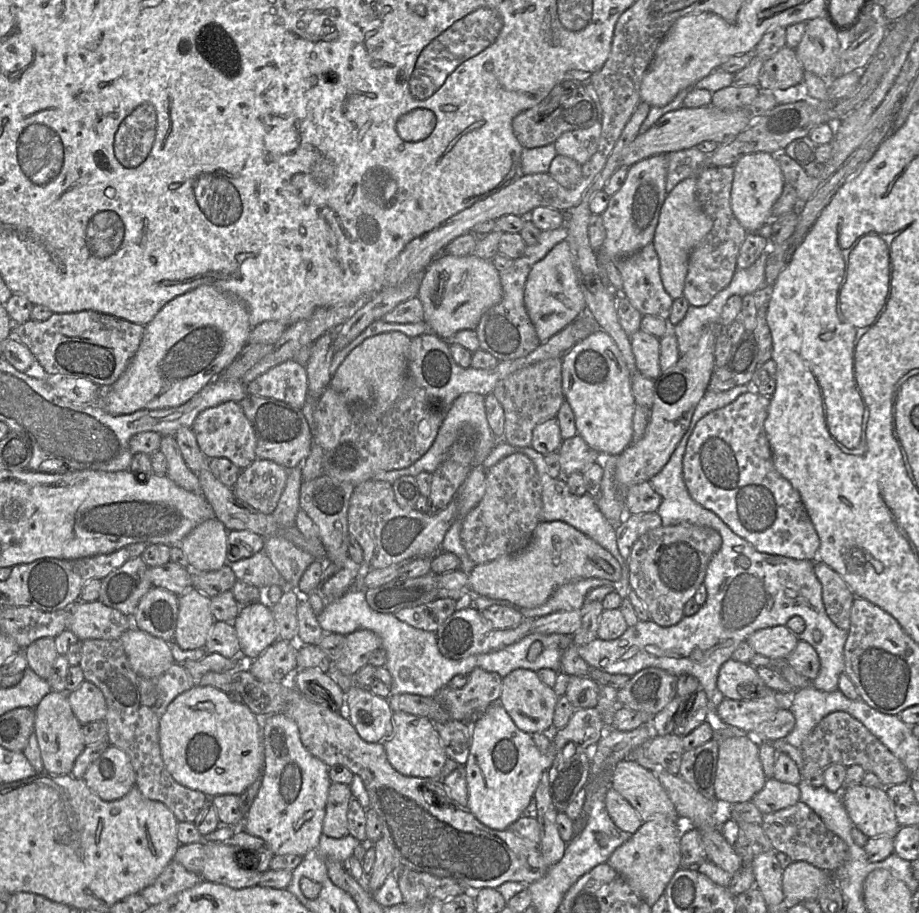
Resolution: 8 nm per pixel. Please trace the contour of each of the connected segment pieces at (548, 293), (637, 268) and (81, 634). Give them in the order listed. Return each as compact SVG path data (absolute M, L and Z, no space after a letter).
M566 239L556 244L532 267L524 289L524 304L541 344L587 310L579 286L573 254Z
M653 242L647 244L639 251L617 259L615 261L623 283L625 297L642 316L653 316L668 320L673 299L665 291L660 277L660 262Z
M78 600L74 604L66 607L71 607L71 616L67 629L76 635L80 641L87 639L118 640L126 630L133 626L132 619L129 616L124 615L112 607L106 606L98 600L92 602L82 602Z

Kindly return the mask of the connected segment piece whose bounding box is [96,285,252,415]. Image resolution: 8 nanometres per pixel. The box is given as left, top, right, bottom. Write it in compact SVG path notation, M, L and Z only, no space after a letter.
M200 285L167 302L145 326L143 337L124 373L112 385L102 387L96 402L113 415L130 414L141 409L177 407L218 378L248 344L251 332L245 305L212 285Z

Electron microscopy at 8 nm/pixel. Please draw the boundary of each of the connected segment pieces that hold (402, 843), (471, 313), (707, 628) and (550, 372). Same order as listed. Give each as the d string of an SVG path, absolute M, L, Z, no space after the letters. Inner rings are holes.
M288 691L287 695L287 705L281 712L285 716L292 719L299 730L300 740L303 746L316 758L324 762L329 768L334 765L343 765L347 767L353 774L358 775L364 784L364 787L368 793L370 808L372 808L378 815L382 823L382 838L385 839L394 858L400 866L404 866L412 871L429 873L441 878L452 878L457 881L461 886L463 886L466 891L477 892L483 888L498 888L505 882L522 882L525 884L531 884L541 879L549 870L550 867L546 865L541 855L539 844L535 844L527 839L521 838L516 835L511 829L506 830L494 830L486 825L482 824L469 810L467 807L463 807L455 802L449 797L446 788L443 785L440 778L419 778L404 776L398 773L388 762L386 757L386 752L383 743L369 743L364 741L357 733L355 728L352 726L348 720L346 713L341 714L338 712L333 712L325 706L319 705L317 703L309 701L300 691Z
M444 253L436 257L425 269L417 297L423 306L426 325L432 333L447 340L461 330L475 330L482 315L502 300L503 290L500 274L491 260L484 260L472 254L460 257Z
M753 384L735 386L719 393L706 390L695 408L687 432L669 461L649 481L661 497L661 504L656 512L662 519L662 526L681 523L705 526L716 530L722 538L721 548L709 561L703 581L707 592L705 603L697 613L684 616L676 625L661 627L652 620L639 620L617 639L596 638L577 647L583 660L609 674L626 674L632 677L644 668L656 667L676 677L682 674L695 676L699 680L700 689L706 693L711 703L711 717L719 698L716 682L720 667L752 633L769 627L786 626L793 616L803 618L806 624L805 630L797 635L798 639L809 643L819 656L820 670L811 685L817 690L835 691L838 689L839 677L844 672L844 645L848 632L838 628L826 613L822 601L822 586L814 572L814 561L758 552L749 542L736 535L714 512L696 503L686 488L683 457L696 424L708 413L727 406L749 390L754 390ZM814 630L821 632L820 642L813 639Z
M562 358L547 359L520 369L499 381L492 394L503 407L503 440L516 447L532 446L534 428L557 413L565 400L562 390Z

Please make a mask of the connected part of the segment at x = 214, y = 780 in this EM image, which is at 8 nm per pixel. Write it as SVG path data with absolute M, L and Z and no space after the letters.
M196 684L168 705L160 719L159 744L164 765L175 781L201 791L208 798L225 794L241 795L263 773L262 720L244 702L232 702L227 693L213 686Z

